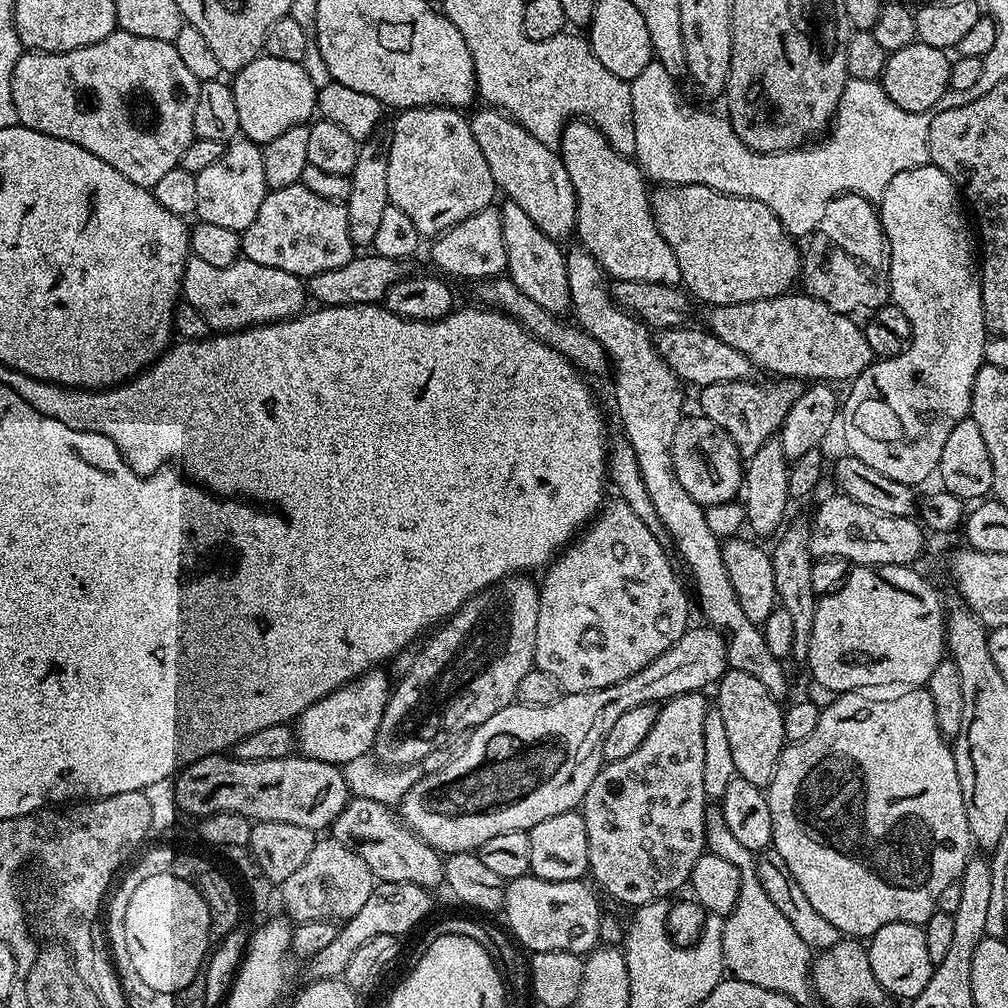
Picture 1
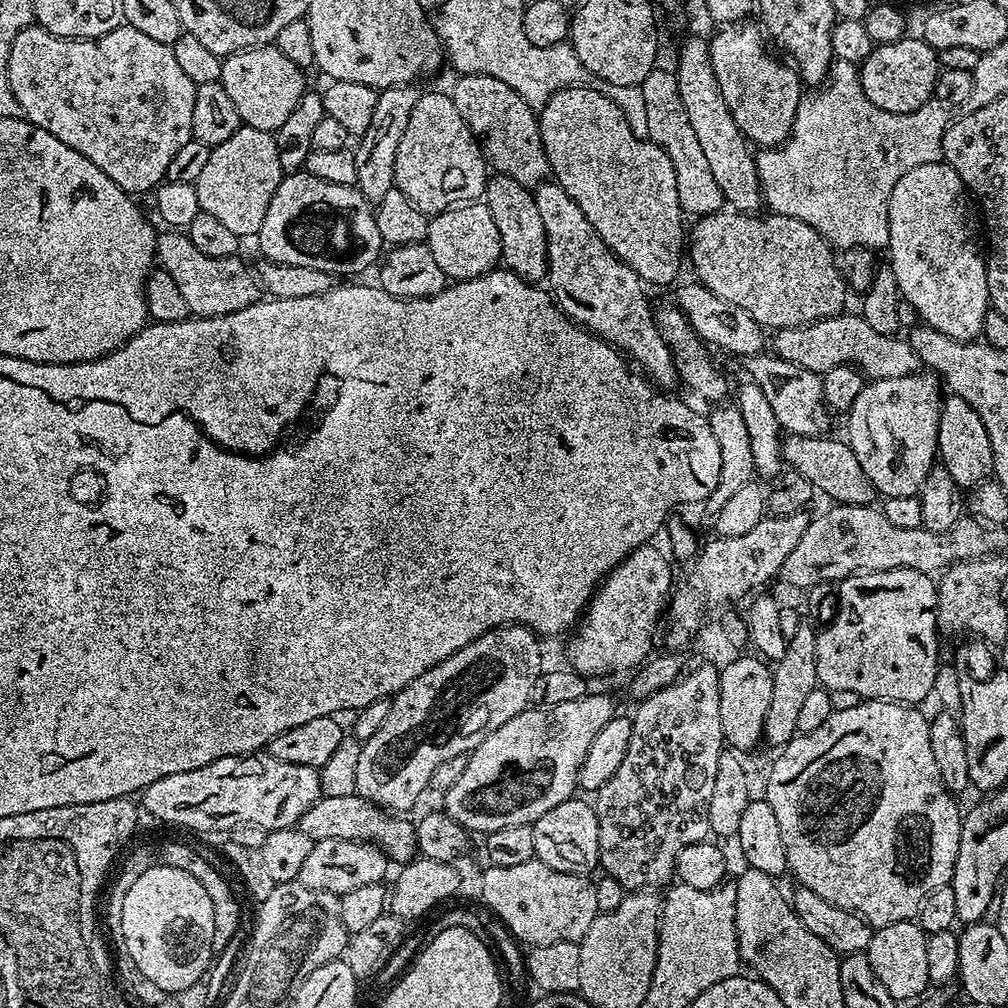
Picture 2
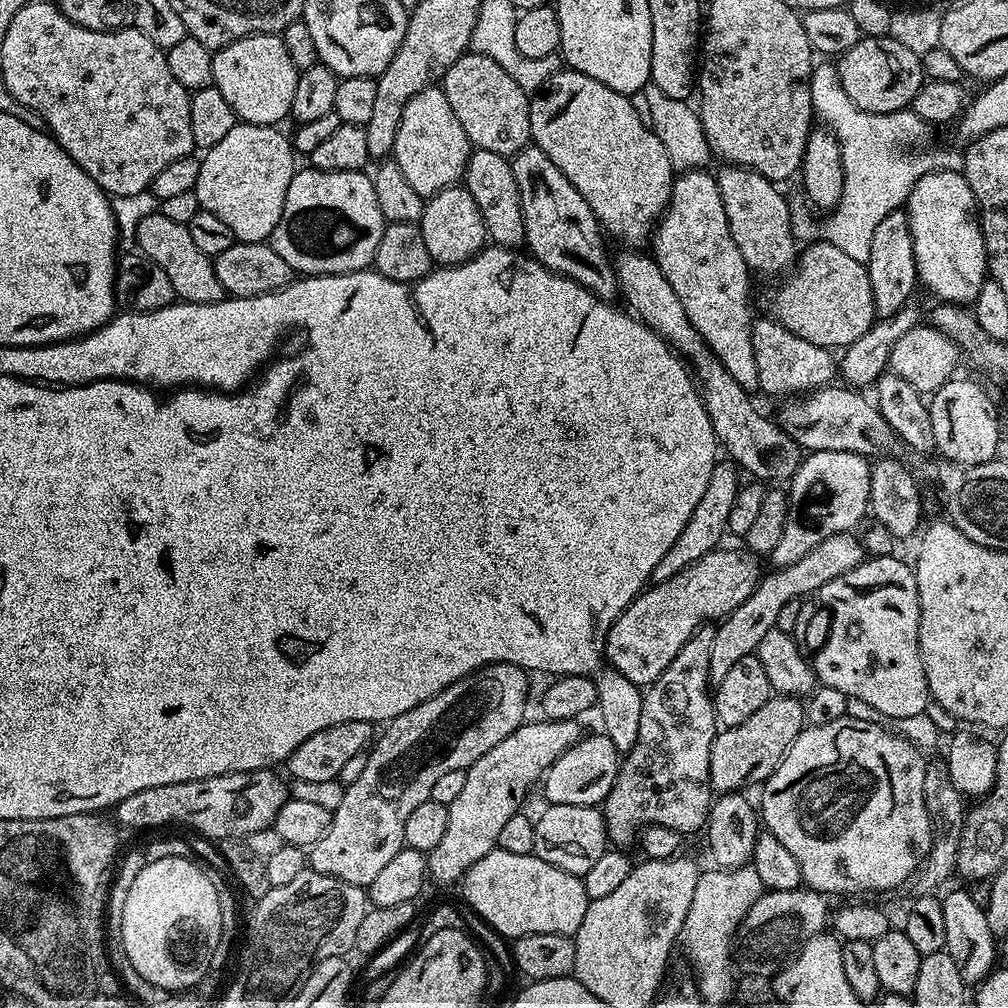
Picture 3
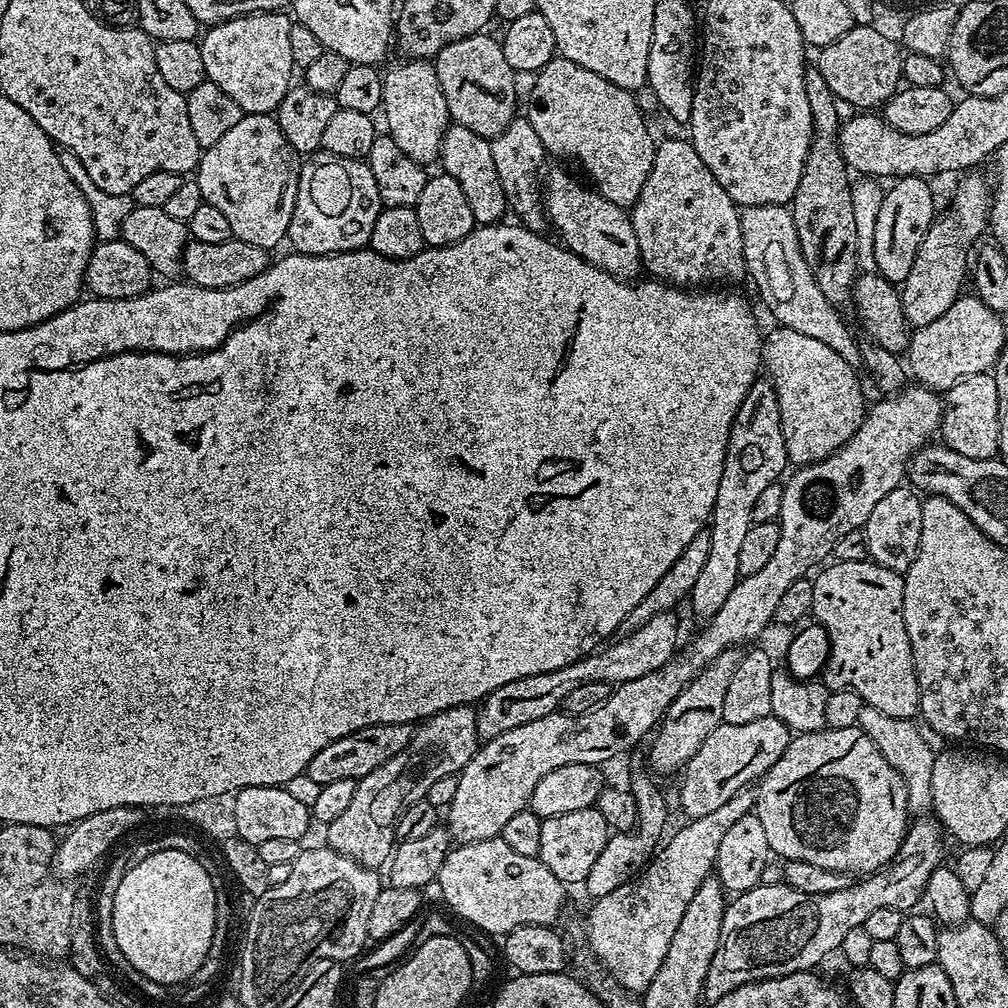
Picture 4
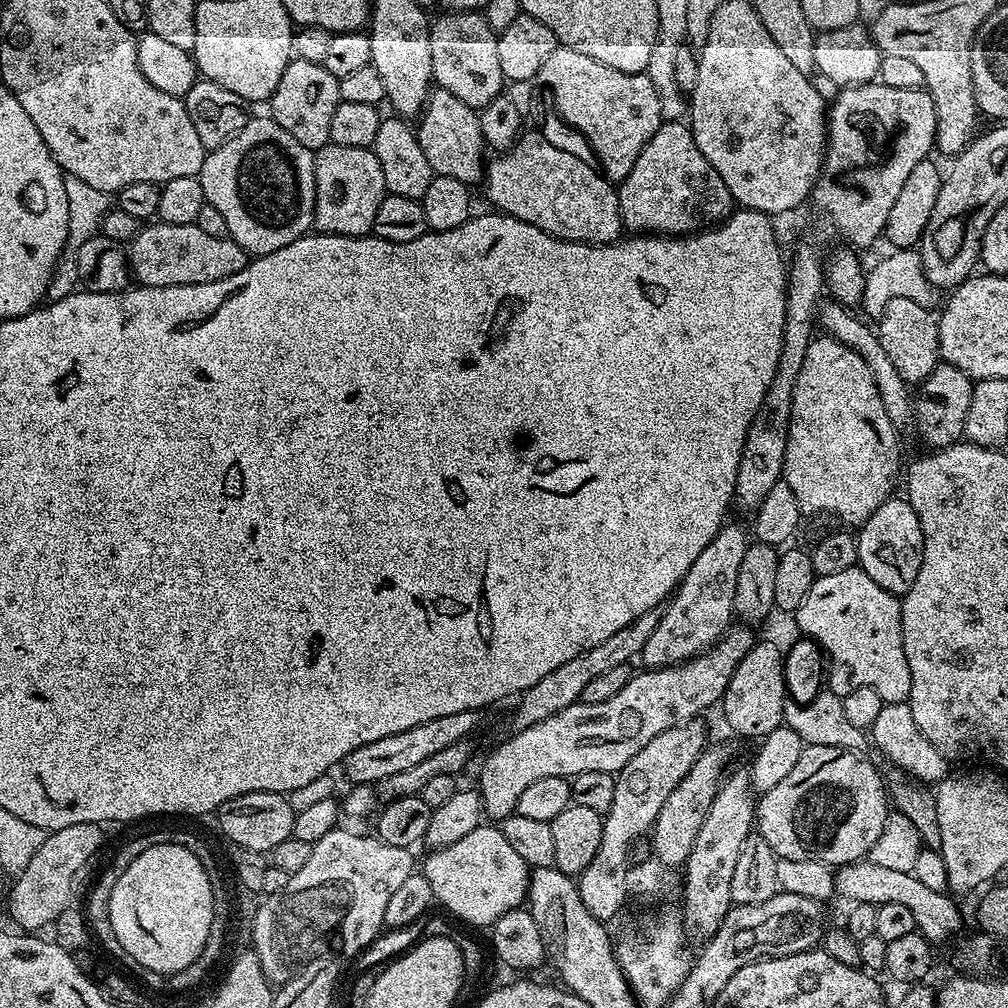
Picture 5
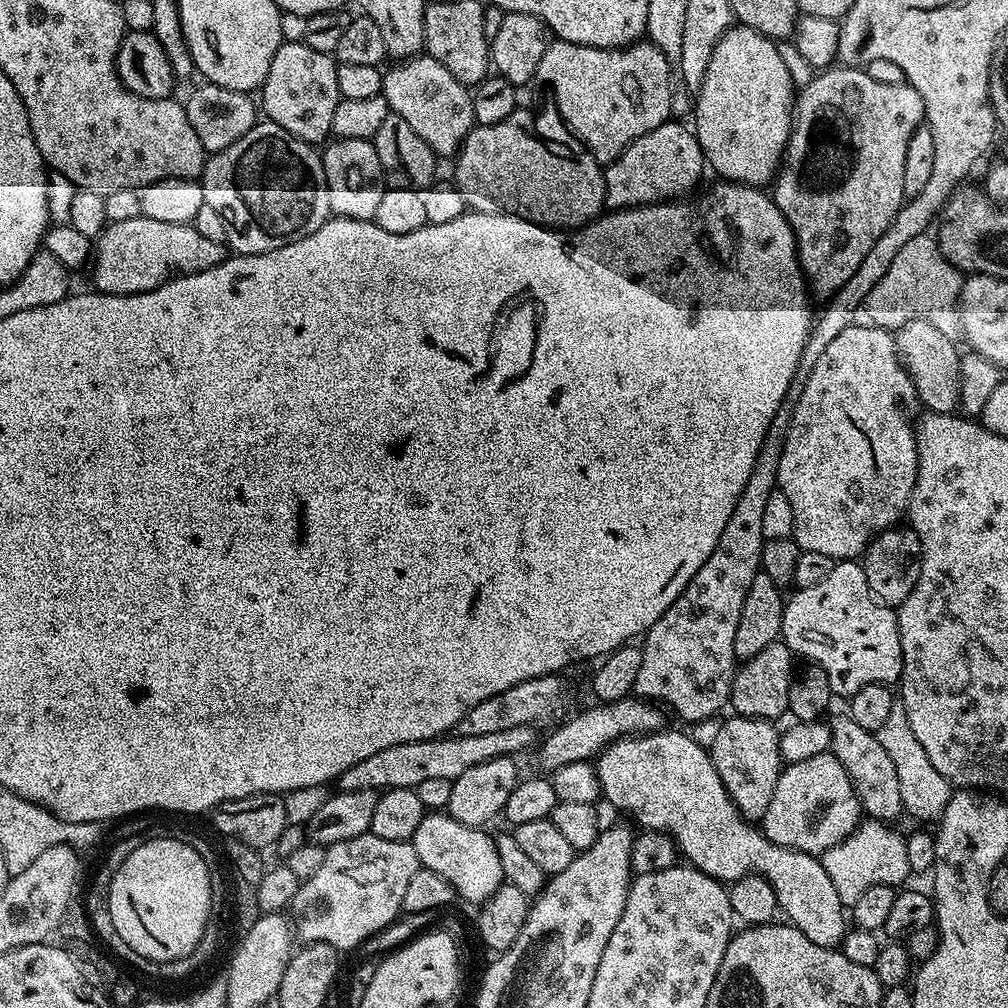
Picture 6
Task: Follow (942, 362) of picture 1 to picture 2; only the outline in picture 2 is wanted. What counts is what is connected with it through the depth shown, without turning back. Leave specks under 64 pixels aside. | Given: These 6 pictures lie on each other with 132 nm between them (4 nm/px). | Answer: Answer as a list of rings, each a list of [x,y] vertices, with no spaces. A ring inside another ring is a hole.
[[[943,162],[914,166],[914,170],[902,174],[902,178],[898,178],[898,186],[894,186],[894,194],[890,194],[888,203],[886,255],[892,259],[890,271],[898,282],[902,299],[914,306],[919,319],[950,338],[972,342],[980,336],[982,322],[990,310],[990,305],[986,282],[988,265],[982,255],[981,241],[980,244],[976,241],[976,232],[972,229],[968,200],[970,204],[970,193],[964,187],[962,178],[958,178],[956,171]],[[932,374],[874,380],[865,383],[858,398],[854,398],[846,413],[846,443],[854,450],[866,478],[870,478],[881,497],[906,498],[919,493],[938,460],[936,443],[941,403],[942,384]]]

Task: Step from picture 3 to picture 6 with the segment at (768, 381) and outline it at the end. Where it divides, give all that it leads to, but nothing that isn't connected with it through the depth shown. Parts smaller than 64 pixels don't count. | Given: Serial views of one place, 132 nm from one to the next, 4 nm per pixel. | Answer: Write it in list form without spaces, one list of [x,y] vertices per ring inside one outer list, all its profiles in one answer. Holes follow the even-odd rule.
[[[857,322],[846,330],[842,330],[842,334],[838,334],[838,338],[834,338],[834,342],[830,342],[830,346],[826,346],[826,350],[822,353],[822,358],[818,358],[814,370],[810,370],[810,378],[806,378],[806,390],[802,390],[802,398],[798,398],[798,406],[794,406],[792,411],[790,430],[786,434],[786,446],[782,450],[782,462],[778,462],[778,478],[776,479],[777,489],[786,496],[793,510],[794,539],[801,552],[814,550],[817,554],[830,554],[830,558],[837,562],[863,557],[868,543],[877,534],[899,525],[905,519],[918,474],[918,450],[916,449],[914,420],[911,415],[908,417],[908,407],[917,403],[912,379],[908,377],[908,371],[900,364],[900,356],[896,352],[895,335],[889,329],[863,323]]]

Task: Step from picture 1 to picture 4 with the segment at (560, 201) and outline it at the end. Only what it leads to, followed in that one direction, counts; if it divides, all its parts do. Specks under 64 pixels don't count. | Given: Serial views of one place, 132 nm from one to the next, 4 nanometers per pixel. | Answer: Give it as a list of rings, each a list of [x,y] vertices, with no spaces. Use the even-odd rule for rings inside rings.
[[[476,32],[473,36],[458,38],[458,42],[442,46],[434,58],[434,67],[438,86],[442,86],[442,94],[446,94],[451,123],[461,124],[466,126],[466,130],[474,130],[474,134],[491,138],[502,134],[502,130],[517,119],[518,97],[514,90],[516,73],[512,71],[510,62],[506,62],[506,54],[502,54],[500,40],[488,35]]]

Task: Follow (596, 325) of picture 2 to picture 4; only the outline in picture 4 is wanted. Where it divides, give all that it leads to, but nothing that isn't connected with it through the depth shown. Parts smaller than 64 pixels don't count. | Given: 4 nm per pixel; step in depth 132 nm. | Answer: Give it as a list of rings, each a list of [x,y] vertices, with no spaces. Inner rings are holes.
[[[517,118],[502,130],[502,134],[491,137],[494,166],[498,170],[498,178],[502,182],[502,190],[508,199],[511,215],[531,232],[543,233],[546,228],[544,214],[544,197],[542,195],[542,172],[540,163],[546,159],[542,146],[542,138],[530,126],[527,118]]]

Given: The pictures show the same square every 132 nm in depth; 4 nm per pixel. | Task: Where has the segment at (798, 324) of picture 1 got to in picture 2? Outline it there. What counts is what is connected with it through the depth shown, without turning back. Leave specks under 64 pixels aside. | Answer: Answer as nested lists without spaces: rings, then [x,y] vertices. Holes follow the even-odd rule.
[[[848,315],[831,316],[797,328],[781,328],[773,335],[776,336],[773,340],[771,337],[771,351],[783,360],[821,374],[834,370],[834,366],[850,364],[860,369],[869,381],[906,378],[921,371],[918,354],[908,344],[907,339],[899,335],[878,334],[878,330],[873,330],[863,315]]]

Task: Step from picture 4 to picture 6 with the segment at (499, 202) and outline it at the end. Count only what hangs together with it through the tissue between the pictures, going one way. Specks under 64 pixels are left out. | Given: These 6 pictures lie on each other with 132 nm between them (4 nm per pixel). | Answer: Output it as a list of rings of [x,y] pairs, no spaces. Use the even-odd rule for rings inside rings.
[[[427,54],[409,56],[391,66],[392,69],[384,72],[382,93],[391,115],[408,123],[414,134],[418,134],[418,138],[422,138],[437,157],[455,157],[476,124],[469,85],[458,82],[442,62]]]

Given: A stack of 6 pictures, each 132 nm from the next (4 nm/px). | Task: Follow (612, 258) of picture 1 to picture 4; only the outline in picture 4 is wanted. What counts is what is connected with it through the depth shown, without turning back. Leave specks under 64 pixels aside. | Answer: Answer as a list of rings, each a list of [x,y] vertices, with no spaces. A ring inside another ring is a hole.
[[[561,55],[536,73],[534,90],[526,98],[526,118],[542,138],[545,153],[553,152],[580,164],[591,187],[625,210],[631,209],[638,194],[642,194],[657,146],[636,98],[625,88],[594,74],[594,70],[586,70]]]

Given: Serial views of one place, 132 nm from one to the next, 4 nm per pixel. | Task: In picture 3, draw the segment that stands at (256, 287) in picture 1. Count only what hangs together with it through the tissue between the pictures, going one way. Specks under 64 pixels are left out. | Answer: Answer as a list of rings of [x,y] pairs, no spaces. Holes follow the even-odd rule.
[[[157,210],[148,218],[143,218],[138,225],[135,247],[143,256],[150,258],[150,262],[162,266],[163,272],[174,285],[177,301],[185,304],[213,304],[225,299],[222,282],[218,282],[218,274],[214,274],[213,257],[202,254],[202,250],[194,246],[188,225],[174,222]]]

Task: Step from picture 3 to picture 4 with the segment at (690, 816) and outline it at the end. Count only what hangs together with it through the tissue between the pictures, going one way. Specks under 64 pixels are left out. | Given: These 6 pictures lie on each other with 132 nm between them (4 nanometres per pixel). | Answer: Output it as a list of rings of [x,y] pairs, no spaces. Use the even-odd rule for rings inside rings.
[[[758,378],[750,390],[746,390],[746,398],[742,398],[742,406],[738,406],[738,414],[734,414],[734,422],[730,426],[722,482],[718,482],[718,498],[714,498],[712,518],[706,528],[710,534],[710,555],[694,581],[690,597],[692,612],[700,622],[718,614],[722,602],[730,598],[730,590],[734,590],[740,581],[738,554],[753,524],[754,506],[766,486],[777,483],[785,475],[784,468],[788,467],[786,442],[782,438],[782,414],[778,414],[778,394],[771,380]]]

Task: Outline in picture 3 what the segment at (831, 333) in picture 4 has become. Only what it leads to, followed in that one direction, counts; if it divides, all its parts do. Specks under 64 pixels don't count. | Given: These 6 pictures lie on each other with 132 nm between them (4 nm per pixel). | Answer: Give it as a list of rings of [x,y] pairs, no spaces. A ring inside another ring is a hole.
[[[724,166],[721,172],[717,171],[715,173],[716,185],[718,190],[722,194],[722,206],[726,206],[726,222],[730,222],[730,234],[734,238],[734,246],[738,246],[738,250],[742,250],[742,258],[746,261],[749,269],[753,273],[761,272],[764,276],[776,276],[781,272],[781,274],[787,273],[789,269],[797,263],[798,260],[798,241],[796,235],[792,232],[792,208],[790,204],[784,201],[784,196],[779,192],[777,185],[773,181],[768,180],[762,174],[755,172],[752,168],[743,168],[737,166]]]

